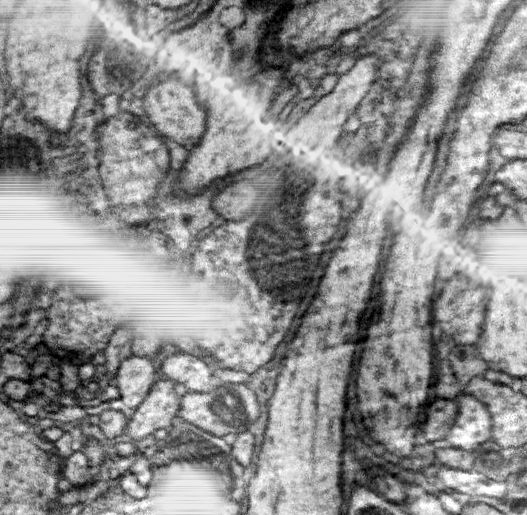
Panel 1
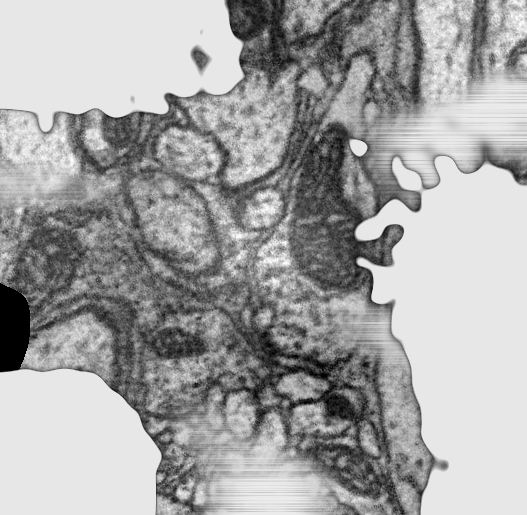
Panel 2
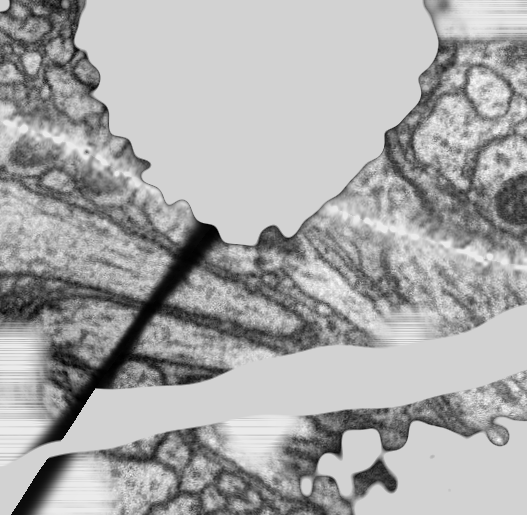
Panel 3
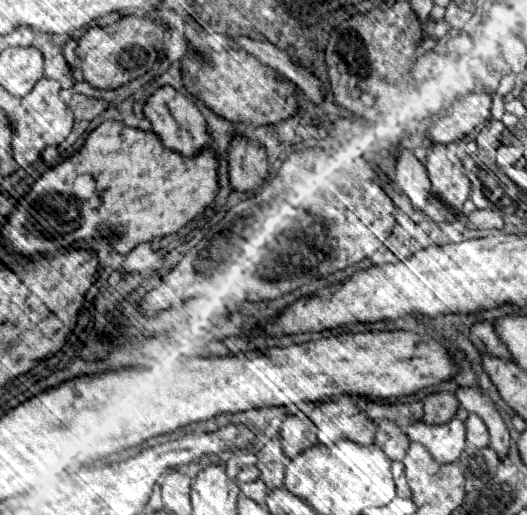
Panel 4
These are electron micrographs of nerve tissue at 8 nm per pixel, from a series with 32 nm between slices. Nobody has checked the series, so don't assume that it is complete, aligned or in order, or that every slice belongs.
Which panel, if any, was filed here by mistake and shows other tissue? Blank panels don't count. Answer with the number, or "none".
none

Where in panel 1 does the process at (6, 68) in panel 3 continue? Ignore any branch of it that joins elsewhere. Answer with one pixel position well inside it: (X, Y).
(141, 470)

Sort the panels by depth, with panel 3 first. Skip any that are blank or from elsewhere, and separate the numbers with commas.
3, 1, 2, 4

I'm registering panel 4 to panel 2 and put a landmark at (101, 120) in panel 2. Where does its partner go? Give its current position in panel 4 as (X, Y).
(116, 45)

